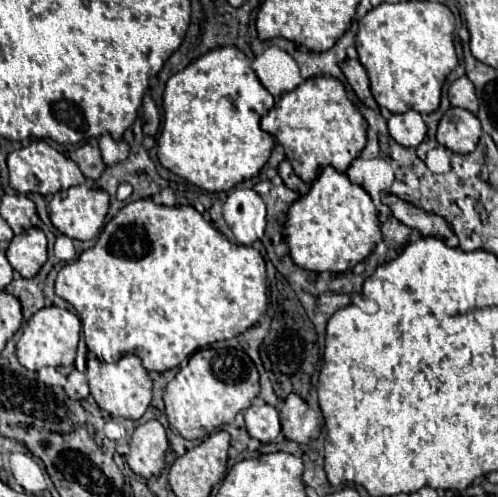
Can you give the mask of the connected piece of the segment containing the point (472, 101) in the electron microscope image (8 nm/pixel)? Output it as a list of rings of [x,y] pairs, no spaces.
[[[459,77],[457,81],[451,83],[449,87],[449,99],[453,107],[463,107],[471,113],[477,113],[477,95],[475,87],[467,77]]]

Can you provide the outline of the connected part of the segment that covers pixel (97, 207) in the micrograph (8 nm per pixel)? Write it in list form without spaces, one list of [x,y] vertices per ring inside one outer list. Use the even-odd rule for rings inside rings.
[[[75,185],[59,191],[49,203],[49,219],[57,231],[87,241],[99,235],[109,211],[109,195],[99,187]]]

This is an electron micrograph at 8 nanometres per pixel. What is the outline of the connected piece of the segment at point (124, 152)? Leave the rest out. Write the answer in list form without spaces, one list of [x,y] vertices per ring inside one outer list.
[[[101,135],[99,137],[99,149],[105,165],[115,165],[127,159],[129,155],[129,145],[125,141],[113,141],[111,135]]]

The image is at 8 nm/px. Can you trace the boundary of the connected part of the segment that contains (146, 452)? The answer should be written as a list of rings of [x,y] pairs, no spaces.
[[[157,419],[139,425],[131,435],[129,445],[131,453],[125,459],[133,473],[149,479],[157,477],[168,465],[165,458],[170,452],[169,441]]]

